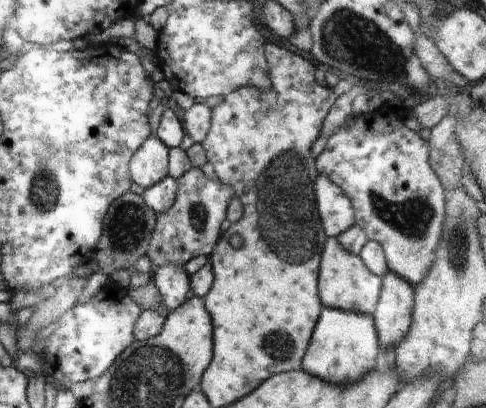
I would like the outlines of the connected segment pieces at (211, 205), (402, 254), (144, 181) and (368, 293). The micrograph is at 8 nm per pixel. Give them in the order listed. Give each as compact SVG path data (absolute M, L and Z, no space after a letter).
M198 167L187 170L176 182L178 190L174 204L170 210L158 215L157 227L146 253L153 270L168 263L180 267L194 257L210 256L222 234L220 226L227 219L229 200L234 197L229 185L220 180L210 180Z
M383 106L368 115L354 117L350 127L344 124L330 136L326 148L316 156L315 167L320 175L326 175L351 200L355 224L364 231L369 241L377 242L383 248L389 272L416 287L434 262L434 251L438 249L443 231L446 197L444 186L430 166L428 140L406 127L405 113Z
M156 136L146 139L134 151L129 172L138 186L153 187L169 175L169 148Z
M337 237L326 239L319 264L317 280L319 297L324 307L362 314L374 314L382 288L382 278L367 269L360 255L342 248Z

